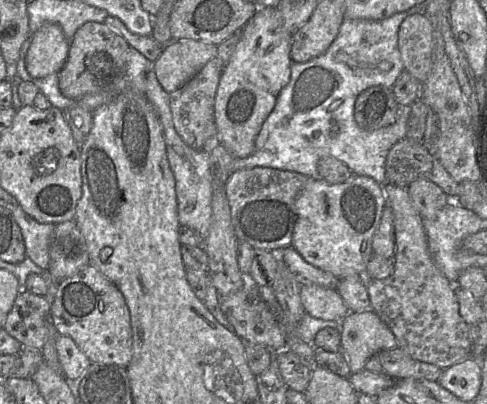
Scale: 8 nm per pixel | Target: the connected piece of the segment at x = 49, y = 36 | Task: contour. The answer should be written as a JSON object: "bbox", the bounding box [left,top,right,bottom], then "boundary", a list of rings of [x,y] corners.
{"bbox":[25,23,70,78],"boundary":[[[57,23],[44,24],[33,34],[25,66],[33,78],[44,78],[59,73],[70,49],[62,28]]]}

